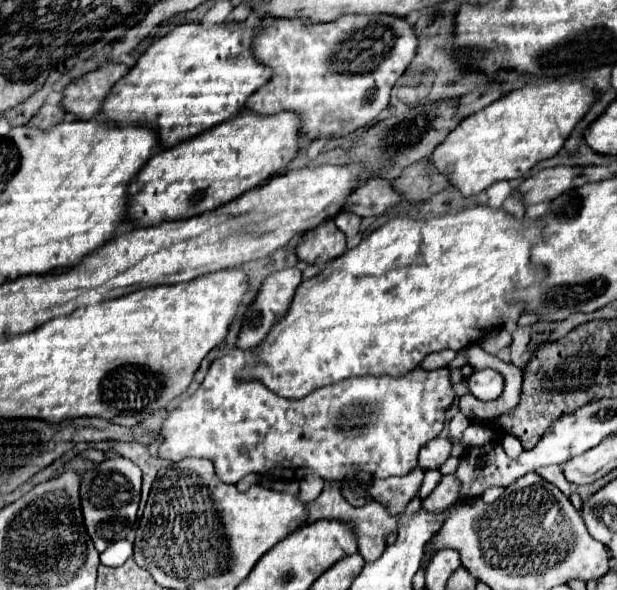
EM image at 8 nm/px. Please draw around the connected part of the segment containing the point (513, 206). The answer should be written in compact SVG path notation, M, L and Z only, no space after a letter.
M514 191L506 201L503 203L502 208L509 214L513 215L516 219L523 218L525 214L525 207L522 203L522 198L517 191Z

